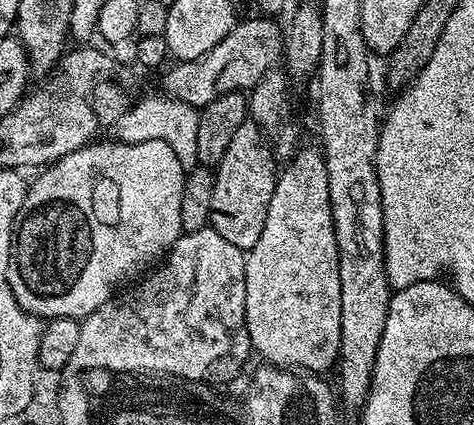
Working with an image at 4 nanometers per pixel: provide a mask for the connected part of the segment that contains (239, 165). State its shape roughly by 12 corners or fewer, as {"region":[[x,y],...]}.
{"region":[[244,122],[214,173],[210,226],[252,250],[278,159]]}

